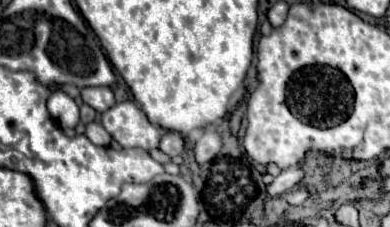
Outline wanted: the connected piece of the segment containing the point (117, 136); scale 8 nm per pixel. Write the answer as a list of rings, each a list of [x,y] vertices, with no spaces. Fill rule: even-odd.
[[[128,100],[112,106],[102,114],[102,126],[108,134],[124,148],[158,148],[162,132],[158,126],[150,124],[144,110]]]

